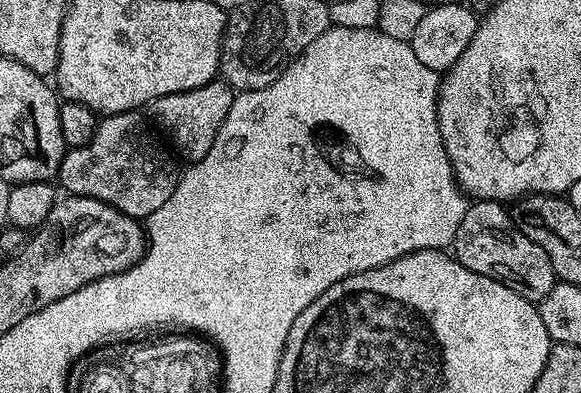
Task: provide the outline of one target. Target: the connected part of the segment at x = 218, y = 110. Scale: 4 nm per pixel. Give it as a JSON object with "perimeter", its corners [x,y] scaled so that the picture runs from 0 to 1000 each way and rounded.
{"perimeter":[[[367,206],[341,226],[272,247],[258,265],[258,303],[267,321],[270,313],[282,331],[281,351],[294,366],[299,384],[303,372],[301,392],[312,407],[336,410],[361,389],[361,369],[368,369],[368,349],[375,349],[375,328],[382,328],[382,308],[389,308],[389,288],[396,288],[401,249],[401,224],[384,206]]]}

